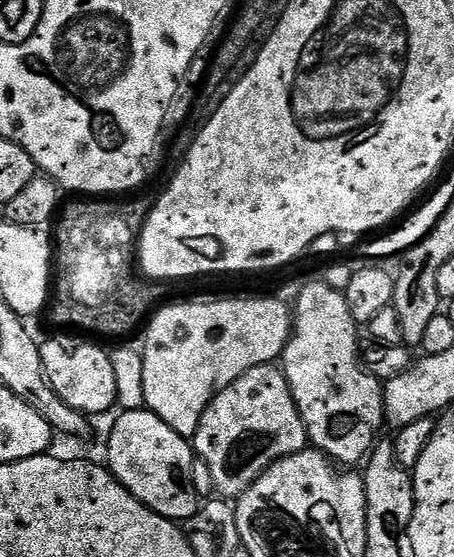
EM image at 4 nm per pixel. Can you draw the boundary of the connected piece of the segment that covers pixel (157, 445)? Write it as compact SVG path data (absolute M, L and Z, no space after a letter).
M148 408L121 410L109 430L107 469L131 496L135 496L159 516L187 520L195 516L199 505L197 486L193 483L195 451L190 439L179 436L171 424L159 420Z

